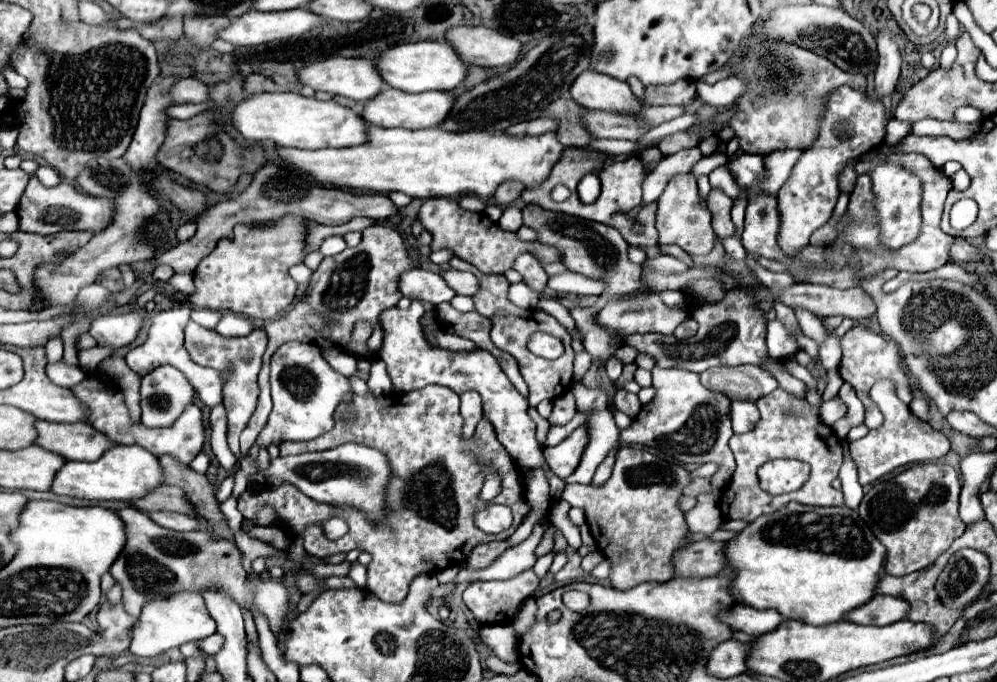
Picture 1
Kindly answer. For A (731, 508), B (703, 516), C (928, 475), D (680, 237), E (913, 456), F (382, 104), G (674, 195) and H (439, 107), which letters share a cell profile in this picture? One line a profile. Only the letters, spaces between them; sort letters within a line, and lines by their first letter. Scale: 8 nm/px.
A
B
C
D G
E
F H

